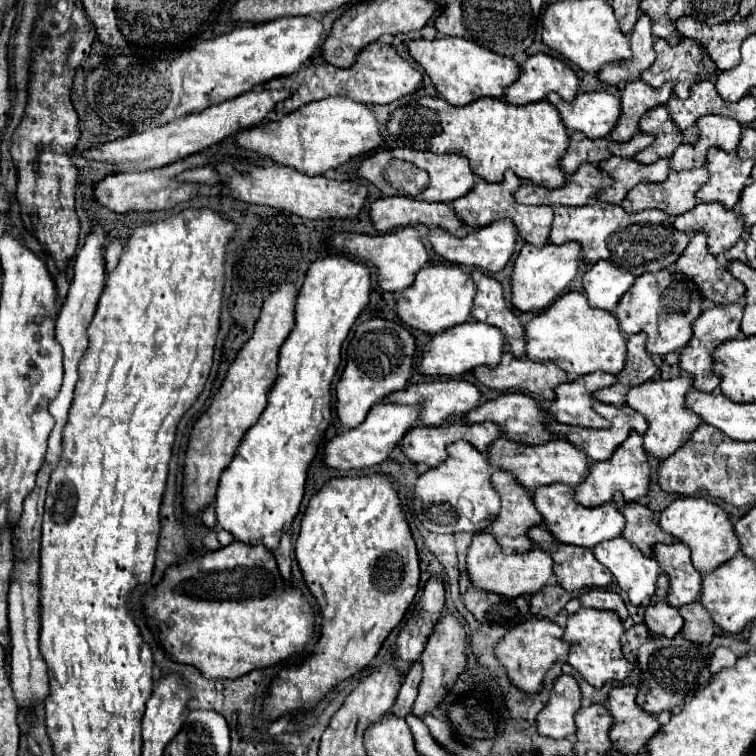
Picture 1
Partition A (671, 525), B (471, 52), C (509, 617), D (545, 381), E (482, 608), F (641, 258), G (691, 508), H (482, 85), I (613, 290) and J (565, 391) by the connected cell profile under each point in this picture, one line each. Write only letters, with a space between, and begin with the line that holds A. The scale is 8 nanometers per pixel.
A G
B H
C E
D
F
I
J

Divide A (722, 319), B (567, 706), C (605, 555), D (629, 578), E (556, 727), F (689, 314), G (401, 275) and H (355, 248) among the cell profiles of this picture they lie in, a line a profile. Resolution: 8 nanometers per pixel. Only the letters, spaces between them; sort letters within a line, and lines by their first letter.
A
B E
C D
F
G H

